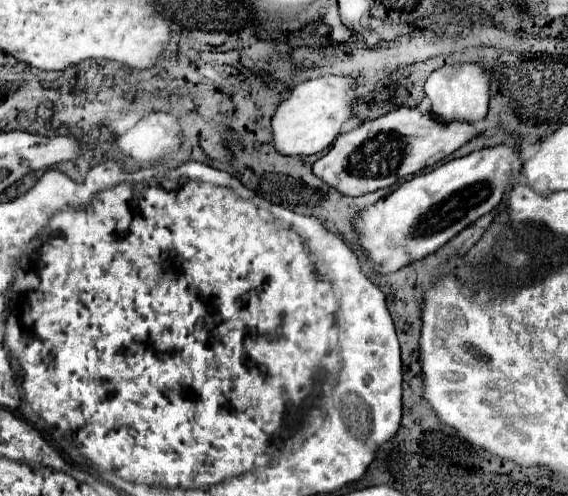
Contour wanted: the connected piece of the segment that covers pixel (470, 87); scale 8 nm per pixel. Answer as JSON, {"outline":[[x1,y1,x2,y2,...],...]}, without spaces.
{"outline":[[473,63,445,65,433,71,431,77,425,81,425,95,429,99,429,111,443,123,451,123,451,121,475,123,485,119,487,115,489,75,483,73,479,65,473,65]]}

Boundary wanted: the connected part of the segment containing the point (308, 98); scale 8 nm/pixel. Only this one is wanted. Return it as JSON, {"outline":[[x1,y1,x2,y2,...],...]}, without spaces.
{"outline":[[327,75,299,83,271,117,275,151,281,155,315,155,327,149,339,135,341,125,351,117,353,89,355,81,343,75]]}

